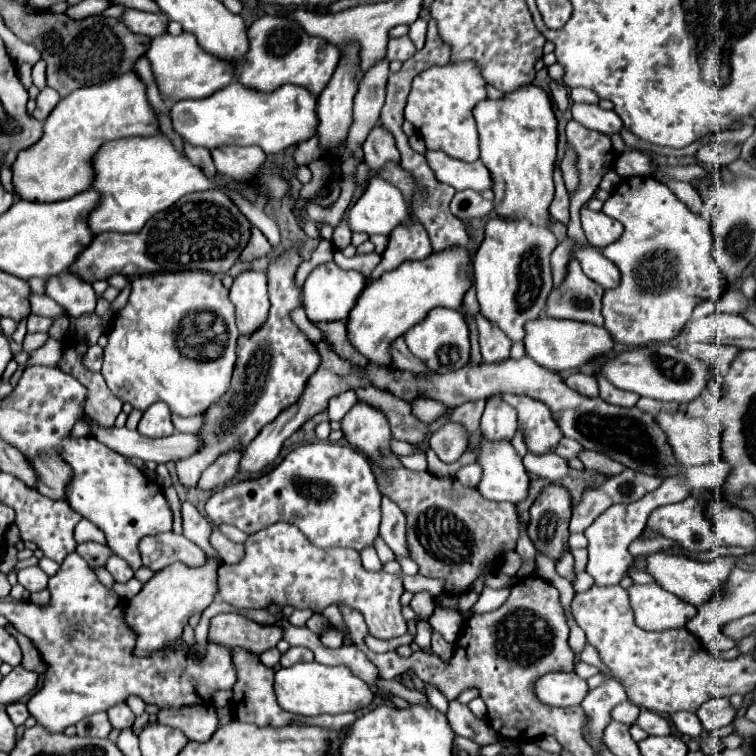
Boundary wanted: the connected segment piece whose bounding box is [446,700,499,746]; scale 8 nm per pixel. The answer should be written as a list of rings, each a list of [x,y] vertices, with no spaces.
[[[450,702],[450,710],[448,710],[448,722],[452,726],[452,730],[458,734],[458,736],[466,736],[470,738],[472,742],[480,744],[480,746],[486,746],[498,742],[499,736],[492,729],[492,727],[486,722],[486,720],[480,720],[476,718],[466,706],[462,706],[460,702]]]

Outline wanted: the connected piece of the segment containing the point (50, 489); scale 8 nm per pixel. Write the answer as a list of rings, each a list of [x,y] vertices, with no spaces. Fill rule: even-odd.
[[[40,456],[40,460],[30,460],[30,464],[36,464],[36,472],[40,472],[40,488],[36,490],[52,500],[66,500],[74,476],[72,468],[56,456]]]

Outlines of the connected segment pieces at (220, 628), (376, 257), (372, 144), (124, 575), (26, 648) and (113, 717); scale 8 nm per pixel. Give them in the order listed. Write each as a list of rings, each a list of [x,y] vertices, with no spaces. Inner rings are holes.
[[[228,612],[218,614],[210,620],[208,642],[222,648],[242,646],[256,654],[262,654],[268,648],[274,648],[282,640],[282,632],[276,626],[260,626],[240,614]]]
[[[337,250],[334,261],[345,270],[358,270],[366,278],[370,277],[381,260],[381,255],[375,251],[369,254],[356,254],[351,258],[345,258],[342,251]]]
[[[376,124],[372,128],[366,142],[362,144],[362,150],[364,150],[364,162],[374,172],[380,172],[380,168],[384,168],[386,164],[400,162],[400,154],[394,146],[392,136],[388,136],[388,132],[384,132],[384,128],[380,128],[380,124]]]
[[[112,556],[112,558],[108,560],[106,570],[108,570],[108,572],[114,576],[114,580],[116,580],[116,582],[120,582],[120,584],[128,582],[130,578],[134,578],[132,568],[130,568],[122,558],[118,558],[118,556]]]
[[[11,625],[7,626],[6,630],[16,638],[16,641],[20,644],[20,648],[22,648],[22,654],[24,654],[22,666],[28,668],[28,670],[34,670],[34,672],[38,672],[38,674],[44,674],[44,672],[46,672],[46,666],[42,664],[42,654],[38,654],[34,642],[28,640],[24,634],[20,634],[20,632]]]
[[[120,702],[116,706],[112,706],[108,710],[108,718],[110,718],[110,724],[116,728],[116,730],[122,730],[122,728],[130,728],[136,720],[134,712],[128,708],[126,702]]]

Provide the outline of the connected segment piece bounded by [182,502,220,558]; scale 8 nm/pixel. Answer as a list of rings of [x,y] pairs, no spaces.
[[[182,504],[182,518],[184,518],[184,536],[198,544],[210,558],[220,558],[216,548],[210,544],[210,534],[212,534],[212,524],[190,504]]]

